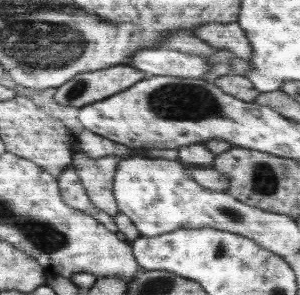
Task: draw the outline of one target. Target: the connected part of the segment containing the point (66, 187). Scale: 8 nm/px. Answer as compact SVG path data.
M73 163L56 180L59 182L61 197L66 203L83 213L92 215L98 222L112 230L113 234L118 233L119 227L116 225L115 218L93 205Z

